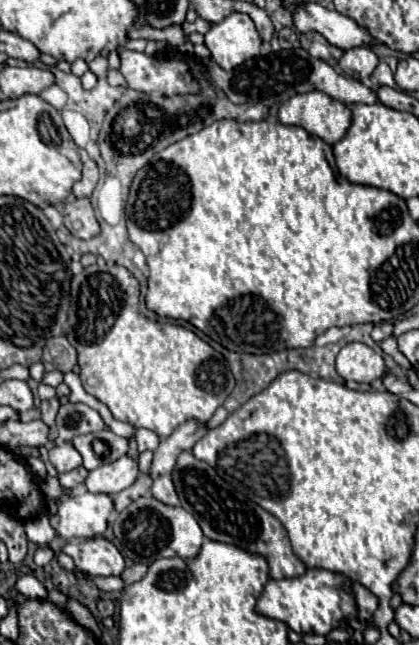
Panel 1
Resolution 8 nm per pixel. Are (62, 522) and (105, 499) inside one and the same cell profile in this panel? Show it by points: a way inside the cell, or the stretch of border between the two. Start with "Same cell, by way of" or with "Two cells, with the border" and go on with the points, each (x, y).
Same cell, by way of (85, 509)

